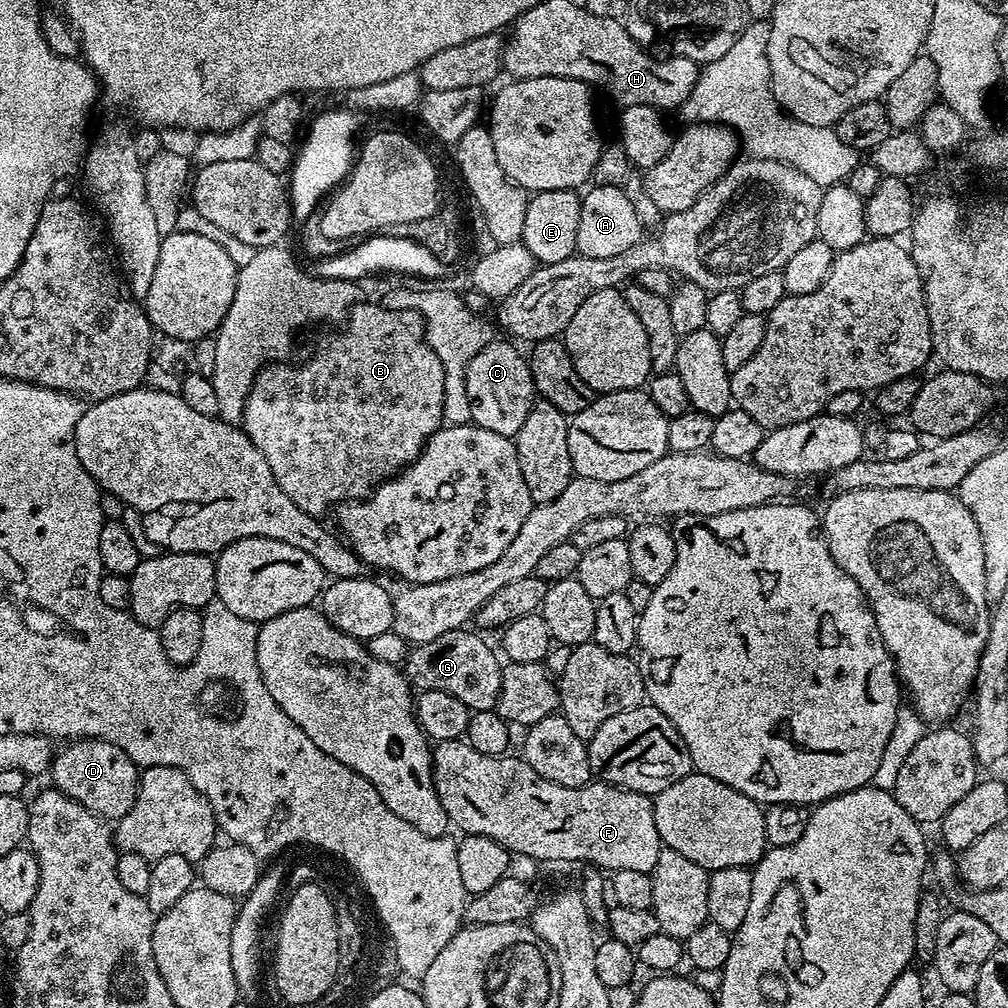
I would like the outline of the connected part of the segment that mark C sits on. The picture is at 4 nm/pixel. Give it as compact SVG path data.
M500 338L493 339L491 344L474 354L466 370L466 398L470 398L471 423L509 438L515 438L518 430L522 430L522 422L526 422L537 395L525 353L523 356L515 348L517 345L512 344L503 344Z

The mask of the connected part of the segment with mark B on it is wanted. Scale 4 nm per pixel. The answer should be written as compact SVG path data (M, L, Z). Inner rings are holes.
M363 302L353 304L343 325L345 328L341 332L334 333L305 364L272 362L261 368L252 379L252 388L248 391L244 403L242 431L248 435L250 442L254 442L254 446L258 446L262 458L266 458L266 463L270 465L270 474L274 474L274 482L282 486L282 494L286 494L286 498L290 498L294 506L317 518L323 517L322 514L327 508L332 510L350 500L363 500L379 484L403 472L408 465L419 458L424 443L439 431L446 420L442 362L438 360L438 354L434 354L434 350L424 338L423 318L412 308L401 307L397 310L395 307L381 304L363 304Z

